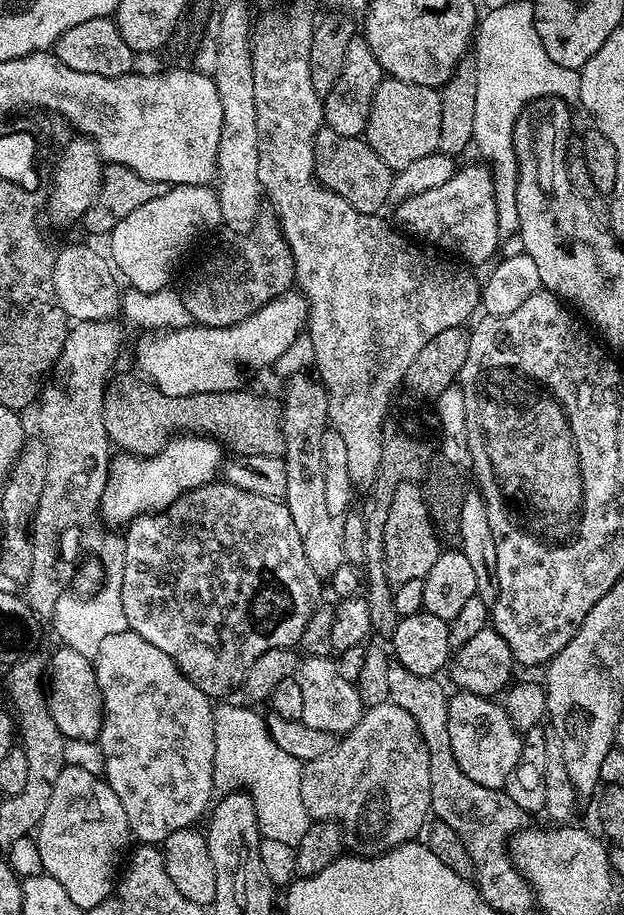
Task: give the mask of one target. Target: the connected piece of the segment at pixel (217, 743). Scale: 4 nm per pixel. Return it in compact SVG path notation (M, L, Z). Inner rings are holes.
M220 702L213 707L214 746L216 765L212 771L212 786L217 793L227 794L236 789L244 789L252 797L256 807L256 817L261 837L277 839L293 846L302 842L310 817L302 802L300 772L284 772L286 757L272 740L265 719L248 708L236 704Z

